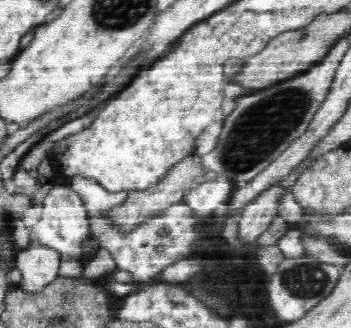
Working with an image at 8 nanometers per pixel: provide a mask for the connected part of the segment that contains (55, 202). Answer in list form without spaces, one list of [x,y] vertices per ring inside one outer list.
[[[53,186],[49,189],[43,203],[43,212],[39,222],[32,228],[31,240],[36,239],[40,246],[46,246],[56,250],[62,255],[64,261],[77,261],[86,266],[95,254],[86,255],[82,252],[82,242],[90,233],[90,217],[87,214],[81,197],[71,188],[66,186]]]

